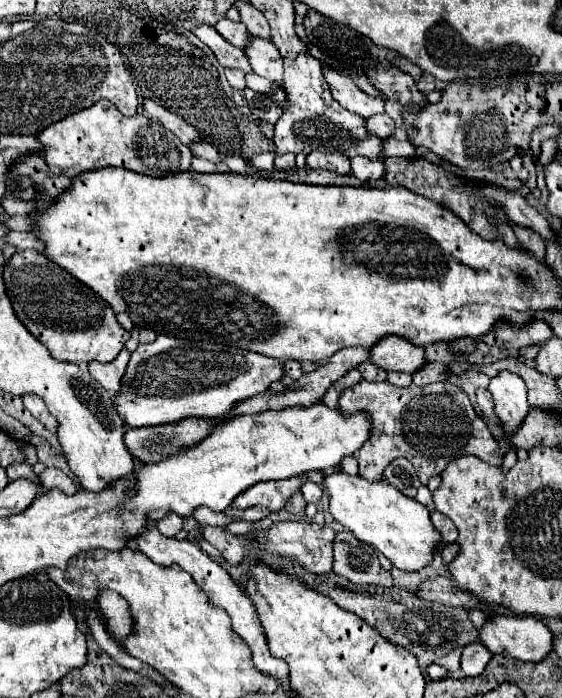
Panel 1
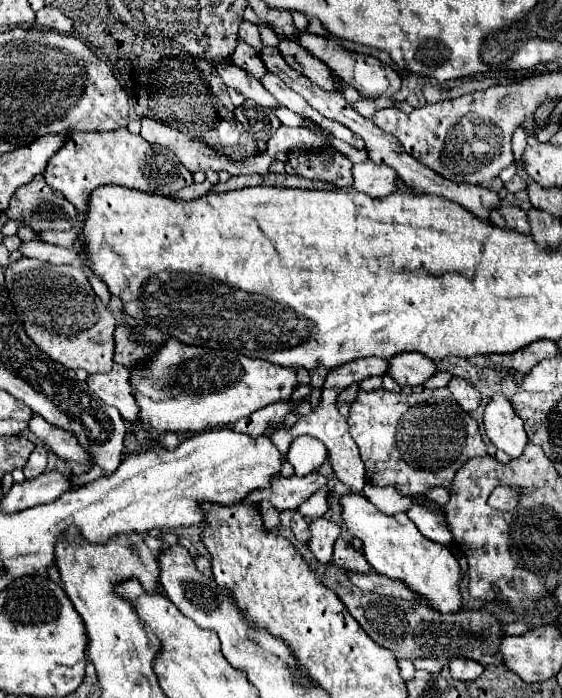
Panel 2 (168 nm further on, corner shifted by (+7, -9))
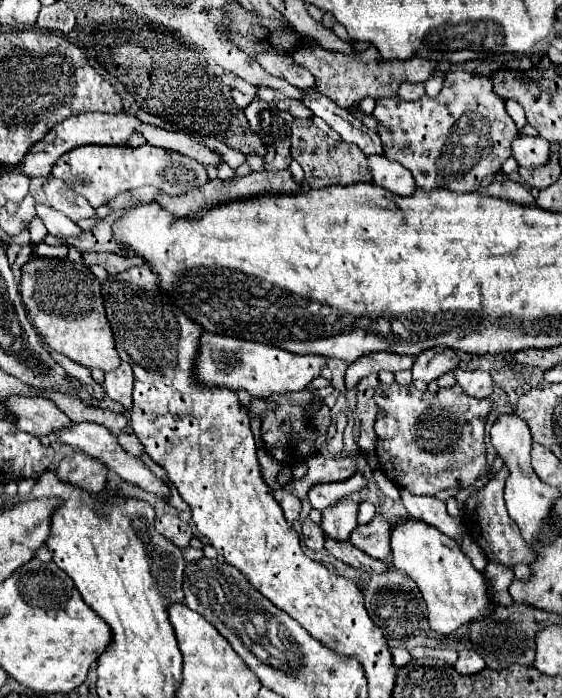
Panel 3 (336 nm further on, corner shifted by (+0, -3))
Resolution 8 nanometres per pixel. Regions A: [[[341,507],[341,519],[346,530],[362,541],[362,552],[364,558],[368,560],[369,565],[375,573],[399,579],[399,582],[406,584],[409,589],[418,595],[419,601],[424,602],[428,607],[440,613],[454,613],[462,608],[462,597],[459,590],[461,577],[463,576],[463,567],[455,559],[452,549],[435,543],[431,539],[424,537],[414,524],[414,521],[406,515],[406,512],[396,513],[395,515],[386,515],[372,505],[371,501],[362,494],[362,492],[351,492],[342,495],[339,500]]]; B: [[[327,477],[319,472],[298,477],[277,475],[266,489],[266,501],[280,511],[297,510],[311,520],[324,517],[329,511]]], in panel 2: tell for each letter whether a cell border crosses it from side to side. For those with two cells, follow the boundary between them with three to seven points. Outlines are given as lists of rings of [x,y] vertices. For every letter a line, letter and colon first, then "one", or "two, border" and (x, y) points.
A: one
B: two, border (325, 487), (316, 490), (297, 510)

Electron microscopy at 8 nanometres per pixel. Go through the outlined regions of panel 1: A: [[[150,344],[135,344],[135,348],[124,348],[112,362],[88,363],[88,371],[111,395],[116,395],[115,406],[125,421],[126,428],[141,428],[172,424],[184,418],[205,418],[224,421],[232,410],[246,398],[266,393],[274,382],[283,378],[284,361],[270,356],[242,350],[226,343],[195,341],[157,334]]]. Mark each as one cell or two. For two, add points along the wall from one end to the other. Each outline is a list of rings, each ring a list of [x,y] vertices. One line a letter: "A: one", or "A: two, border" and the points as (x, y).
A: two, border (132, 350), (121, 378), (121, 390), (117, 396)

